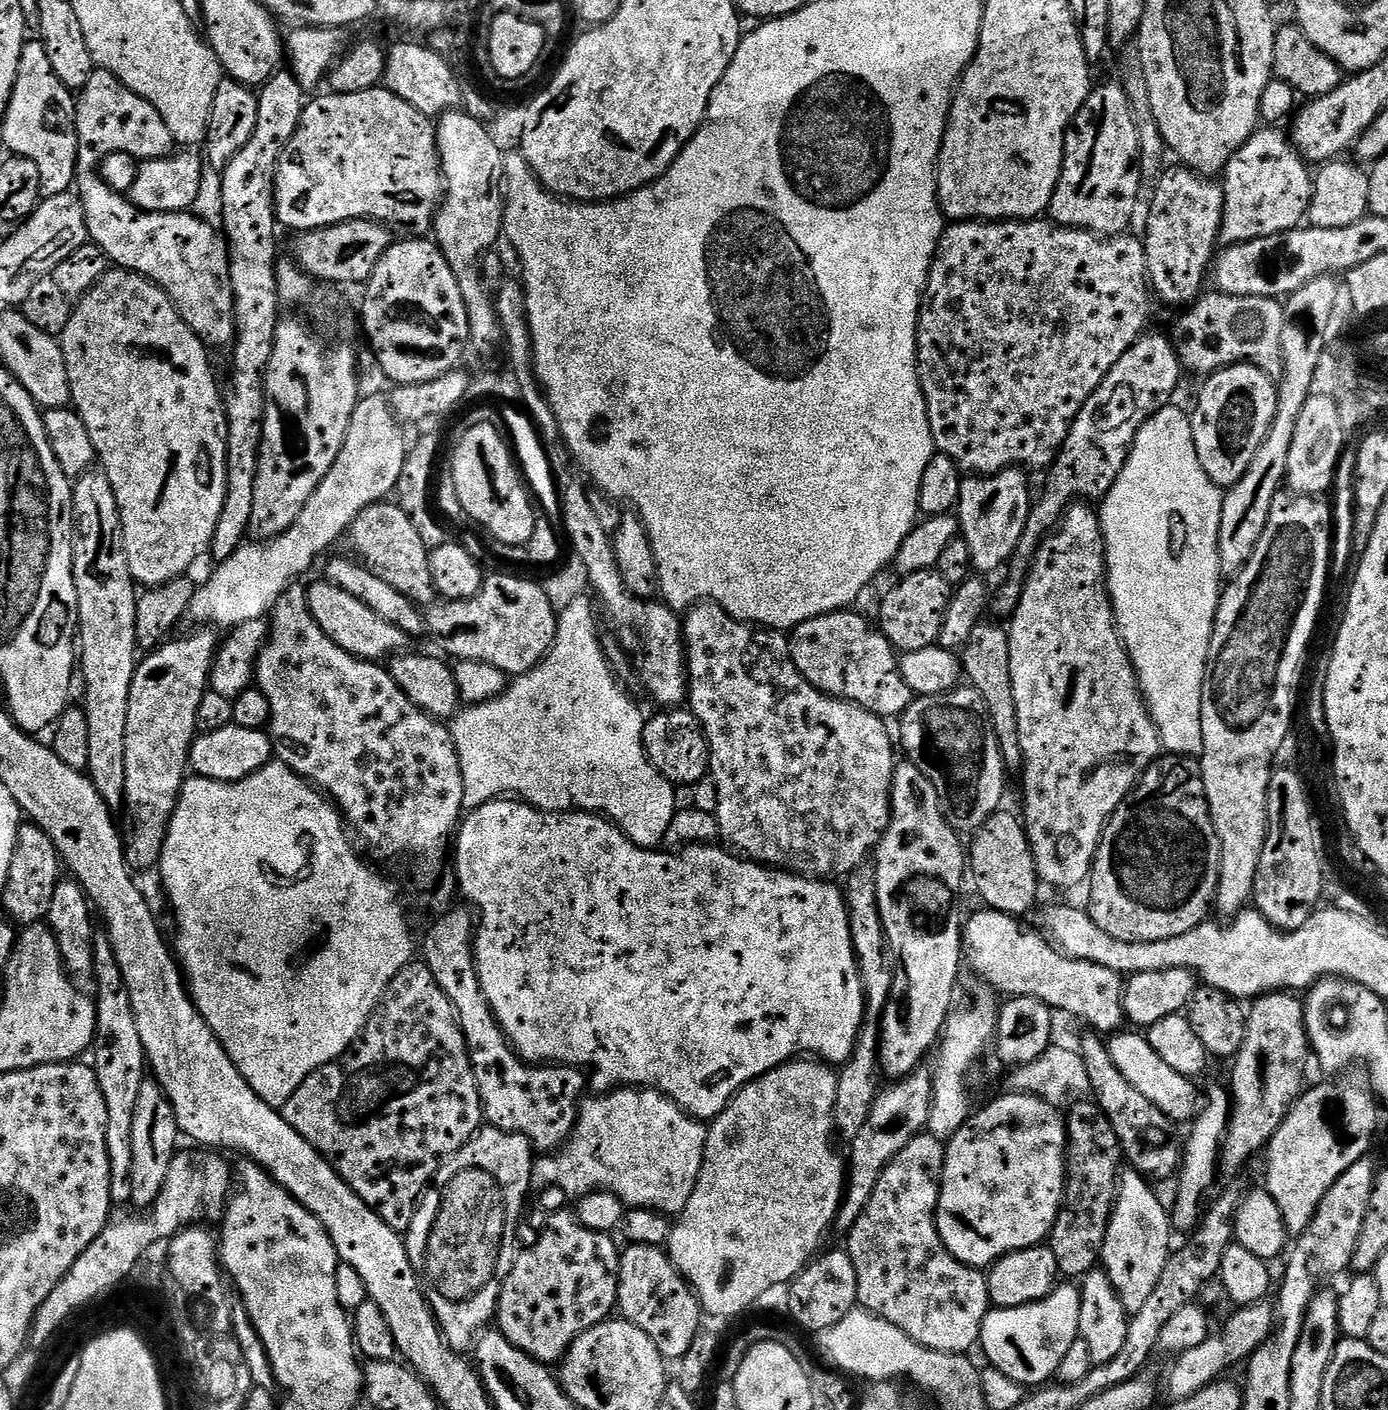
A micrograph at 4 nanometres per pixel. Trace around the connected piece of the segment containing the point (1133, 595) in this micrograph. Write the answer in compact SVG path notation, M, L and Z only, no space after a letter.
M1165 406L1155 412L1150 419L1138 430L1128 451L1126 462L1122 466L1122 474L1114 482L1114 486L1103 497L1099 505L1098 515L1100 528L1104 532L1104 545L1108 551L1108 593L1112 596L1112 609L1116 611L1116 626L1120 629L1120 639L1132 658L1136 674L1140 677L1142 695L1148 702L1148 711L1160 732L1160 742L1169 753L1179 754L1184 758L1196 758L1203 753L1204 739L1202 738L1202 708L1206 695L1206 677L1210 672L1210 653L1212 652L1212 631L1216 625L1216 611L1220 605L1222 595L1222 573L1220 559L1218 558L1218 538L1222 526L1222 506L1224 505L1224 492L1202 470L1202 462L1198 460L1198 450L1192 437L1192 422L1189 413L1180 408Z

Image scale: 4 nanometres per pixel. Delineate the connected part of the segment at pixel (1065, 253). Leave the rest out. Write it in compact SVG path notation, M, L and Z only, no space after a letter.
M1044 219L995 222L962 220L949 223L940 237L928 284L924 288L924 303L920 305L920 325L916 332L916 356L920 385L928 407L932 441L936 443L939 455L949 456L965 473L973 476L993 476L995 472L1005 472L1017 466L1024 470L1051 469L1082 406L1086 406L1122 354L1126 354L1126 350L1133 348L1136 341L1145 335L1147 328L1144 327L1152 316L1153 293L1150 291L1148 253L1144 251L1144 242L1139 235L1112 234L1105 238L1087 228L1073 228Z

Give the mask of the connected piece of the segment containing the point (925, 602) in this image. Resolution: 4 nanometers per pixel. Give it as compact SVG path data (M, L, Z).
M936 570L915 572L897 581L880 604L879 631L901 653L937 647L954 595L953 585L948 584L946 578L942 578Z

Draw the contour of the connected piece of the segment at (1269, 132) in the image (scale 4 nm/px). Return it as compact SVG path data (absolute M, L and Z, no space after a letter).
M1264 126L1252 133L1251 138L1242 145L1235 156L1228 161L1226 173L1228 182L1224 190L1224 221L1220 227L1219 243L1239 246L1262 236L1279 236L1292 231L1307 217L1308 207L1312 201L1313 173L1308 173L1310 164L1298 151L1297 145L1279 127Z

